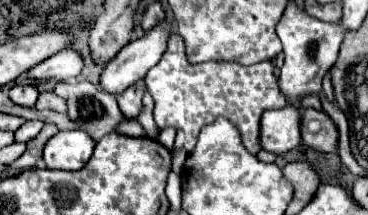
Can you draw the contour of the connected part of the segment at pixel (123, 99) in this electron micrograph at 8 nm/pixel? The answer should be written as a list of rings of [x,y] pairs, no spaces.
[[[144,80],[136,82],[134,88],[128,88],[128,92],[124,92],[122,96],[118,96],[118,104],[120,110],[124,112],[124,116],[128,118],[136,118],[142,112],[142,94],[144,94]]]

